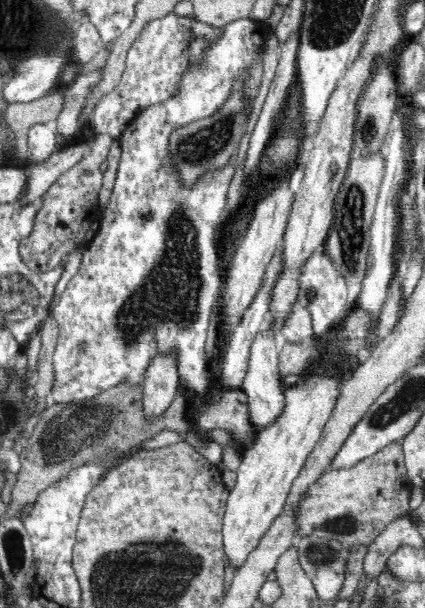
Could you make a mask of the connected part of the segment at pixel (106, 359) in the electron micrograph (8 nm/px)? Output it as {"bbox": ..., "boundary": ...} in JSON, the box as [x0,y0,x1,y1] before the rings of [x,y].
{"bbox":[49,16,274,404],"boundary":[[[251,16],[244,17],[238,21],[233,21],[223,27],[223,32],[216,41],[212,42],[210,49],[206,51],[206,57],[204,57],[204,67],[194,67],[192,71],[186,71],[180,79],[180,85],[178,90],[174,92],[168,99],[168,101],[162,101],[158,105],[152,105],[148,109],[144,109],[142,113],[139,113],[129,123],[126,131],[122,132],[122,135],[118,138],[121,147],[121,157],[118,165],[118,175],[116,175],[116,184],[114,190],[110,196],[109,203],[104,209],[104,212],[97,213],[97,219],[100,221],[99,230],[97,236],[93,239],[90,249],[84,253],[84,261],[81,262],[82,267],[80,271],[76,273],[76,277],[72,277],[68,281],[68,287],[65,287],[64,292],[61,294],[60,299],[56,299],[53,305],[50,307],[50,316],[53,317],[58,323],[58,337],[57,344],[55,346],[55,352],[53,353],[53,367],[54,367],[54,381],[51,387],[51,393],[49,395],[49,402],[54,404],[73,404],[74,402],[83,402],[84,400],[91,400],[96,396],[100,395],[106,390],[116,392],[121,388],[130,388],[134,386],[142,385],[145,380],[145,373],[149,367],[150,360],[153,360],[154,356],[165,355],[166,352],[170,352],[170,355],[174,356],[174,359],[178,360],[178,379],[183,389],[196,391],[198,395],[202,397],[208,397],[211,394],[208,393],[208,389],[214,388],[215,370],[211,367],[210,363],[207,362],[210,352],[211,343],[211,331],[208,327],[212,327],[212,307],[216,307],[216,297],[220,296],[220,275],[218,275],[218,253],[216,253],[216,241],[218,241],[218,219],[224,211],[224,203],[226,203],[226,193],[230,191],[230,179],[234,175],[234,169],[236,169],[236,159],[230,161],[230,165],[224,165],[224,167],[212,167],[209,171],[194,185],[184,186],[180,182],[180,171],[175,169],[175,165],[170,163],[168,151],[169,137],[172,131],[178,128],[186,127],[194,121],[200,121],[200,119],[206,119],[216,115],[219,111],[222,111],[226,99],[232,92],[234,87],[234,81],[238,77],[245,75],[245,81],[243,87],[245,89],[242,92],[242,97],[245,99],[245,111],[242,115],[250,117],[252,109],[254,109],[254,103],[262,84],[262,78],[264,75],[262,56],[266,48],[266,41],[268,37],[274,35],[274,19],[266,21],[264,24],[258,24],[251,19]]]}

